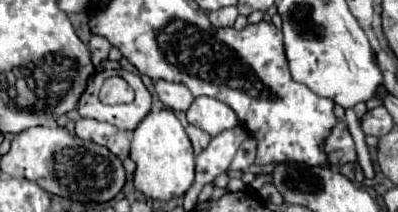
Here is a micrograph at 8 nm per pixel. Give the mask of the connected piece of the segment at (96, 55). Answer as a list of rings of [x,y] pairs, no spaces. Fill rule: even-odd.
[[[91,36],[89,50],[91,50],[93,64],[95,64],[95,66],[99,66],[99,62],[101,62],[101,60],[105,60],[105,58],[109,56],[111,44],[109,44],[109,42],[107,42],[107,38],[103,38],[103,36]]]

